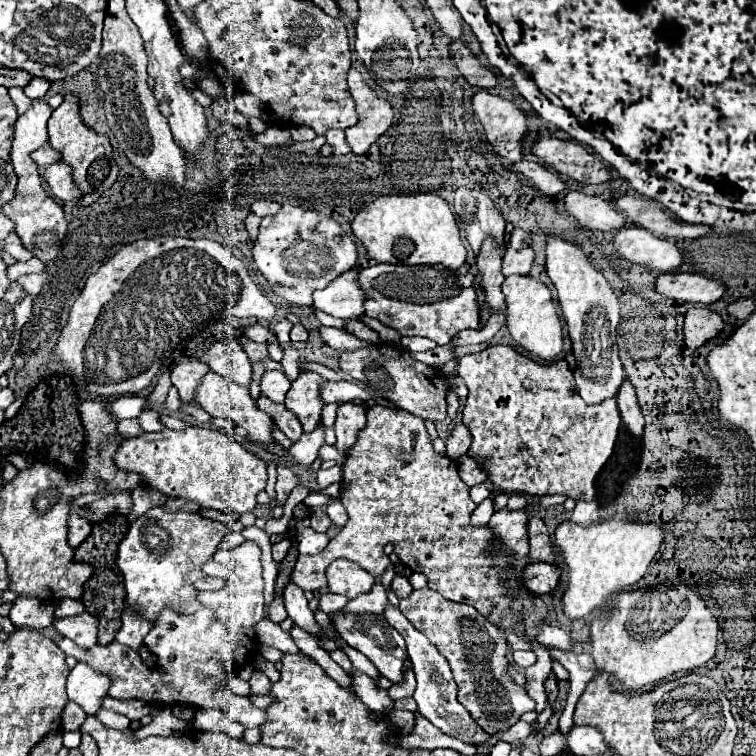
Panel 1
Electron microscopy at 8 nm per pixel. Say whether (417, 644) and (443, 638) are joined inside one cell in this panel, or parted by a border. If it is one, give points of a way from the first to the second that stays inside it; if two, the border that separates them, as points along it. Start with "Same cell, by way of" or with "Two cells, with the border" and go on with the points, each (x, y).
Two cells, with the border (399, 608), (404, 617), (420, 633), (423, 633), (428, 638), (428, 641), (446, 658), (454, 681), (458, 684), (457, 700), (470, 713)

